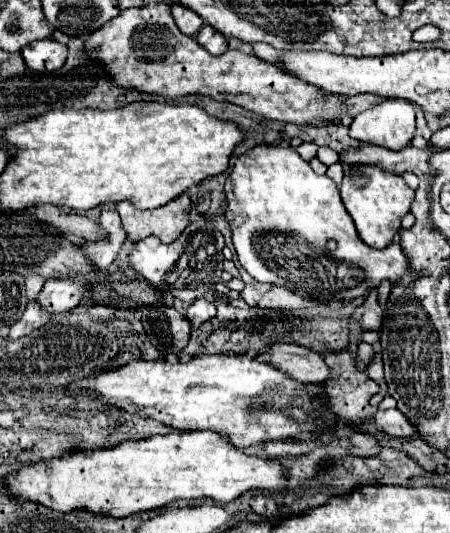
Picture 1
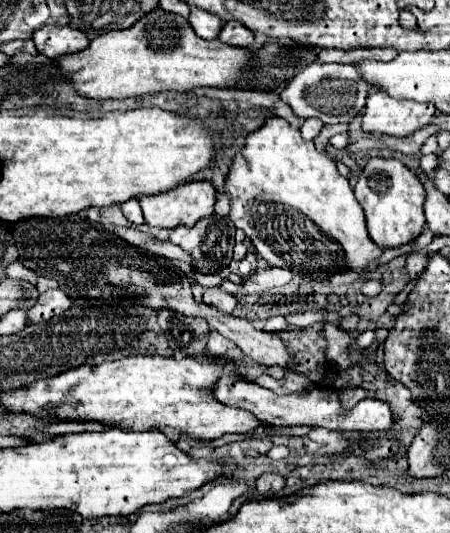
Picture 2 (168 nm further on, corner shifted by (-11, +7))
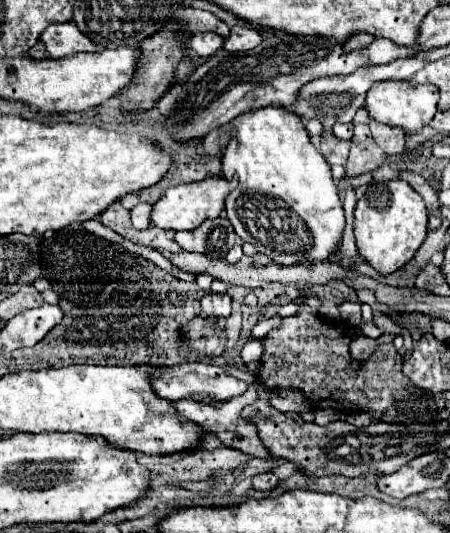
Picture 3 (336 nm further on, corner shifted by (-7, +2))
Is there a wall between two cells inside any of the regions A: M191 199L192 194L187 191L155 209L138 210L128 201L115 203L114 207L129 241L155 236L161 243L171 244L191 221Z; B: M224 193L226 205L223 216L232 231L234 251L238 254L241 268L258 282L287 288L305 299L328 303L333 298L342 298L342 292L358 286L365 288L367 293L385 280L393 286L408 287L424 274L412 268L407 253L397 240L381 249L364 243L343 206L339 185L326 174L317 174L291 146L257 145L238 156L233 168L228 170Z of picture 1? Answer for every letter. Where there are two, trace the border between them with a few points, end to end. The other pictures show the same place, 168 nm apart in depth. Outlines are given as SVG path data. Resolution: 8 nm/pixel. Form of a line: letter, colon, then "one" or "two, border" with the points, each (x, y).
A: one
B: one

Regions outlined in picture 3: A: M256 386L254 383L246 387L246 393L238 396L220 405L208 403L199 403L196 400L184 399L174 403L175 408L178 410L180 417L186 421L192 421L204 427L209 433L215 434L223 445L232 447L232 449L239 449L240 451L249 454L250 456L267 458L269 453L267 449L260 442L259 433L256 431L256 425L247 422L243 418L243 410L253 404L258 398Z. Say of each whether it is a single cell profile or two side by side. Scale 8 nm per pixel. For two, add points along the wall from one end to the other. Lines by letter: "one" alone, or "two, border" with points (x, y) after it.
A: one

